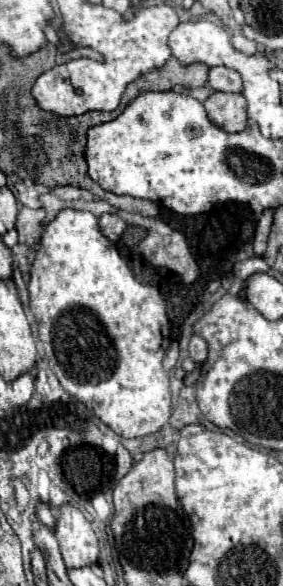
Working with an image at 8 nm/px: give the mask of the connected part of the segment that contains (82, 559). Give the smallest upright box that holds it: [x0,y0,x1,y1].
[55,505,99,569]

